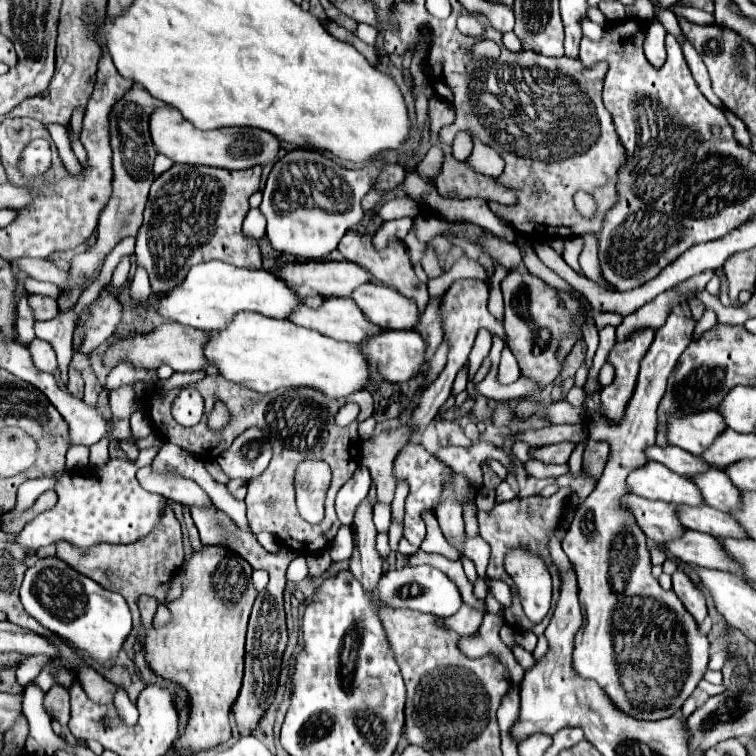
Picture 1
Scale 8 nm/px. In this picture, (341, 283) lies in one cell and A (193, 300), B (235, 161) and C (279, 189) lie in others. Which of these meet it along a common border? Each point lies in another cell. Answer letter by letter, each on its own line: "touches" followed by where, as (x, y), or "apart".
A: touches (287, 284)
B: apart
C: touches (310, 260)

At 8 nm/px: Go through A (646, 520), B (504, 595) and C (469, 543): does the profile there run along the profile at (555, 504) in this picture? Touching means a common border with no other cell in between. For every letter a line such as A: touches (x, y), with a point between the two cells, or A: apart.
A: apart
B: touches (500, 580)
C: touches (483, 538)

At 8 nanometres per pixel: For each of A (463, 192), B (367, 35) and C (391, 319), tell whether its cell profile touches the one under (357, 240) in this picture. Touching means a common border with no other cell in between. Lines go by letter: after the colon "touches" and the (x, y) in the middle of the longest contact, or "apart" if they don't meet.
A: apart
B: apart
C: touches (400, 294)

